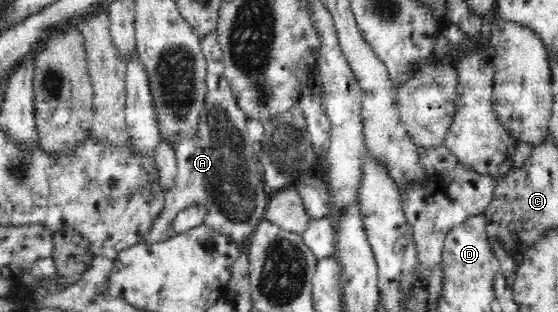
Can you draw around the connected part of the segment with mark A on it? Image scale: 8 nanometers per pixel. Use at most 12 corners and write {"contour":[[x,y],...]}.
{"contour":[[218,34],[200,41],[208,89],[194,136],[145,243],[182,209],[249,255],[268,208],[248,119],[224,76]]}

